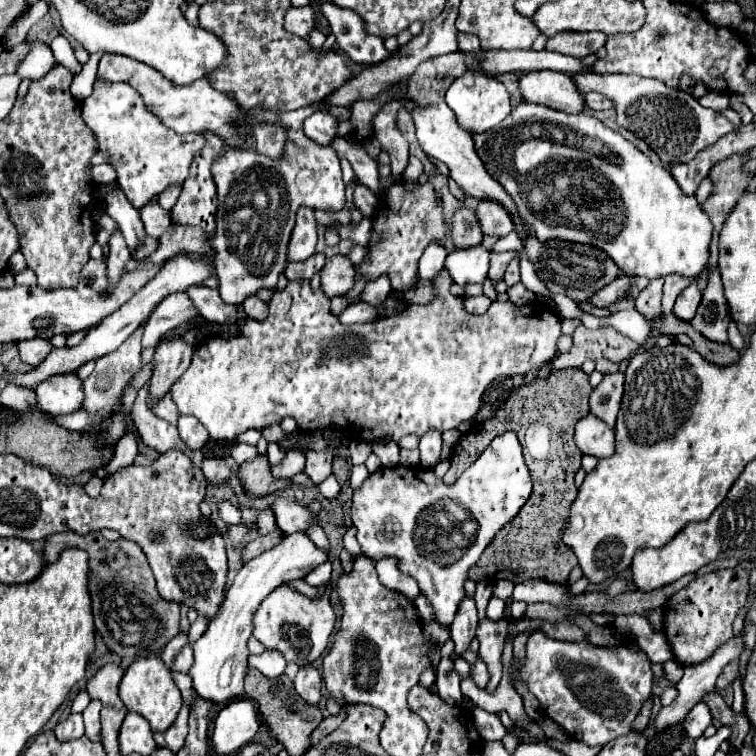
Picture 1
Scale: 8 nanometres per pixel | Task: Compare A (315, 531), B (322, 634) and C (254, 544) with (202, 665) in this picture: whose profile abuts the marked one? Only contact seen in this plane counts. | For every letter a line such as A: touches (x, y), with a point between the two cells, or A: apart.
A: touches (316, 543)
B: touches (260, 605)
C: touches (266, 550)

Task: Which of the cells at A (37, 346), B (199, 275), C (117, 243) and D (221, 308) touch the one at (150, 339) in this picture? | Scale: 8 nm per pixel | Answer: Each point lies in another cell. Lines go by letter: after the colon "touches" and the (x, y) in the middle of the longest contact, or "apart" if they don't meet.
A: apart
B: touches (160, 302)
C: apart
D: touches (195, 306)

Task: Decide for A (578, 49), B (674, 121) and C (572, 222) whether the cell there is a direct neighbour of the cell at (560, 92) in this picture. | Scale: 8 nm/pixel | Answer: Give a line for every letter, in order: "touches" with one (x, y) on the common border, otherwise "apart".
A: apart
B: touches (576, 85)
C: touches (552, 108)

